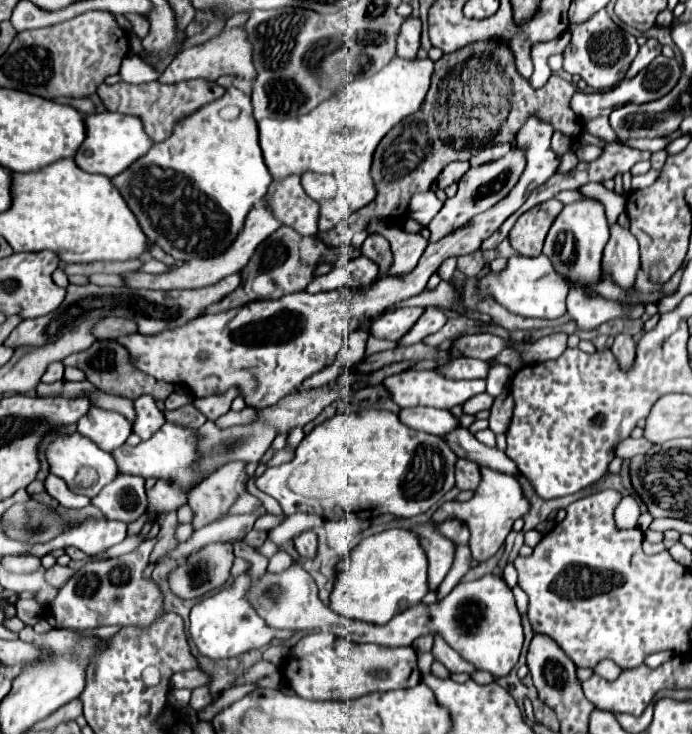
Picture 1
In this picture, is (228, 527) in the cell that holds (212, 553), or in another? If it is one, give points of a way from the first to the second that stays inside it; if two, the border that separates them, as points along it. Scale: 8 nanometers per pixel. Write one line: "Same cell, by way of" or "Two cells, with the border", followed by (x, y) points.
Two cells, with the border (190, 555), (193, 552), (196, 552), (198, 549), (201, 549), (203, 546), (206, 546), (207, 544), (213, 542), (234, 543)

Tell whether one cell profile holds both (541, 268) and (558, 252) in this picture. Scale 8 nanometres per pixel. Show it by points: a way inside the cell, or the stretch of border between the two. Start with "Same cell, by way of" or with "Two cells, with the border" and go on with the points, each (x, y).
Two cells, with the border (542, 253), (545, 253), (551, 259), (552, 265), (556, 267), (557, 272), (570, 276), (574, 281), (590, 285)

